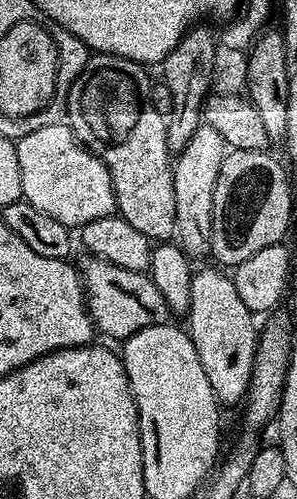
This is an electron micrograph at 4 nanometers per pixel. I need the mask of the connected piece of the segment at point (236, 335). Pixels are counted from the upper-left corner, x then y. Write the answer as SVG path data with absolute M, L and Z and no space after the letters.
M196 268L191 274L191 306L186 312L185 328L191 334L193 347L197 347L197 359L201 359L213 395L220 406L227 407L246 398L259 338L256 318L245 307L241 295L237 295L234 280L228 274L226 277L222 268L214 268Z

